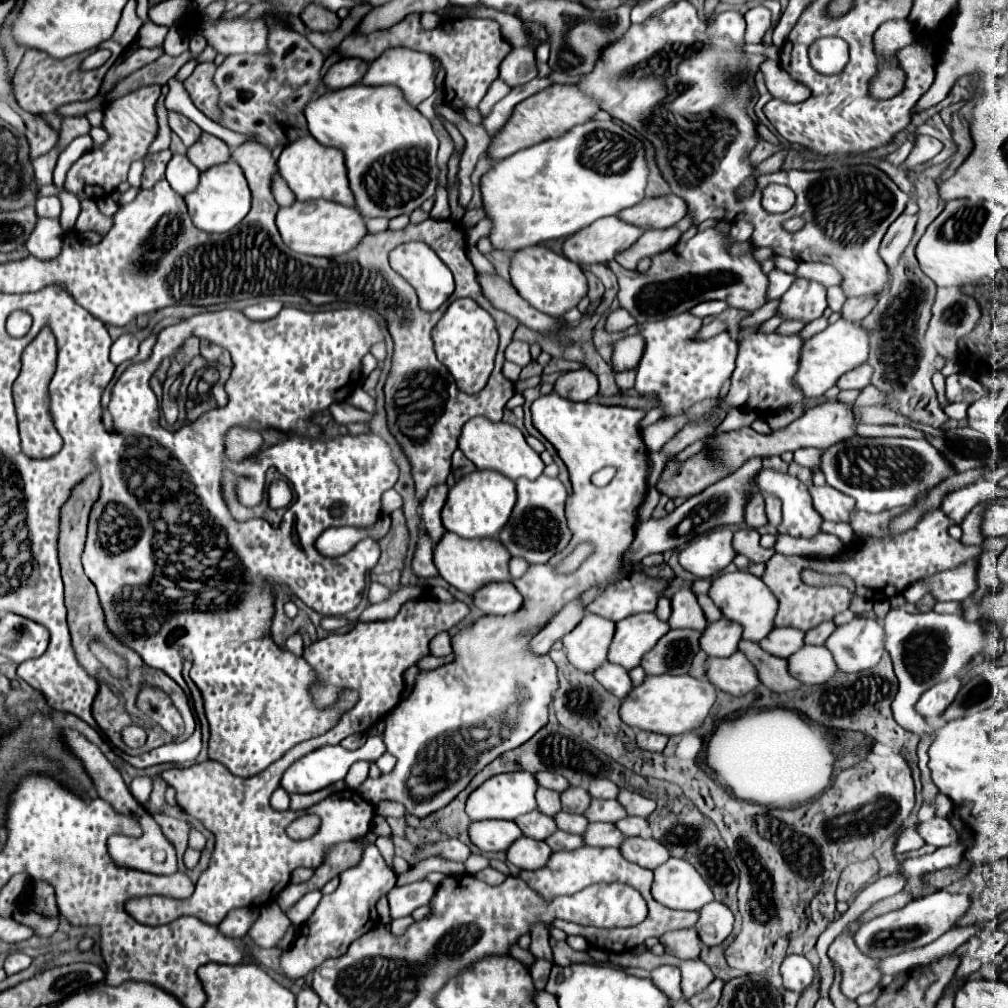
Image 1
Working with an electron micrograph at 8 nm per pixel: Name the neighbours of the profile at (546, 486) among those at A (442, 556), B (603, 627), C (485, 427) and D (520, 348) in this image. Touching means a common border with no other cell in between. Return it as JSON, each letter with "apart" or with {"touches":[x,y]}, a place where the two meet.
{"A":{"touches":[505,546]},"B":"apart","C":{"touches":[528,479]},"D":"apart"}

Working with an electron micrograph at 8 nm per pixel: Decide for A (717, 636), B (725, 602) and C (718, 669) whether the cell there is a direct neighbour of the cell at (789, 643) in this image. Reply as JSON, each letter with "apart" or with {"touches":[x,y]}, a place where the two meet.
{"A":"apart","B":{"touches":[767,635]},"C":"apart"}

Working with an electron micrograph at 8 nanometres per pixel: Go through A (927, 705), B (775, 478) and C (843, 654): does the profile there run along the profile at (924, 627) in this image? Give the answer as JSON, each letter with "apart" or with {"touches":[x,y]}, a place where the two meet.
{"A":{"touches":[925,691]},"B":"apart","C":{"touches":[886,637]}}

